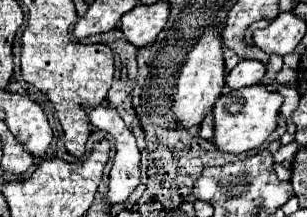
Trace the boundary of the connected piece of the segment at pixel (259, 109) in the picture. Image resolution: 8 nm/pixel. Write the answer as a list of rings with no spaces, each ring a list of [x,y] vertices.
[[[257,83],[253,87],[231,89],[231,91],[223,93],[217,99],[217,103],[213,105],[213,117],[215,117],[215,139],[213,139],[213,143],[221,151],[229,151],[229,153],[245,153],[245,151],[257,149],[275,131],[281,103],[283,103],[281,93],[269,91],[261,83]]]

